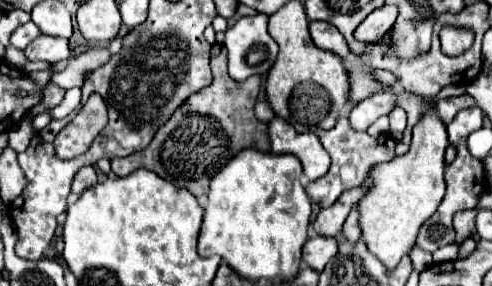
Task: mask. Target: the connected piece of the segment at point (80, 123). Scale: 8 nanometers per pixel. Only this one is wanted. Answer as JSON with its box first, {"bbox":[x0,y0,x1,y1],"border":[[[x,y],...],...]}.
{"bbox":[55,93,108,158],"border":[[[97,93],[92,94],[79,114],[61,130],[55,138],[55,152],[59,158],[75,158],[89,150],[95,136],[105,128],[108,112],[105,100]]]}

